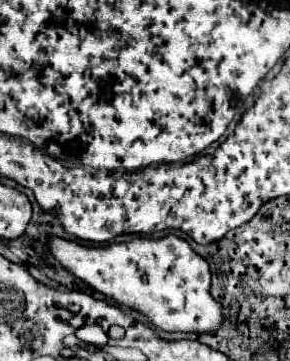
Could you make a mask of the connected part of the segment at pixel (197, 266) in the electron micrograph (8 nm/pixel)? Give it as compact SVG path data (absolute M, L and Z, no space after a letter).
M57 235L49 237L51 255L91 289L103 293L147 317L167 333L213 333L223 321L223 305L211 297L209 263L175 235L161 239L133 239L107 247L85 247Z

